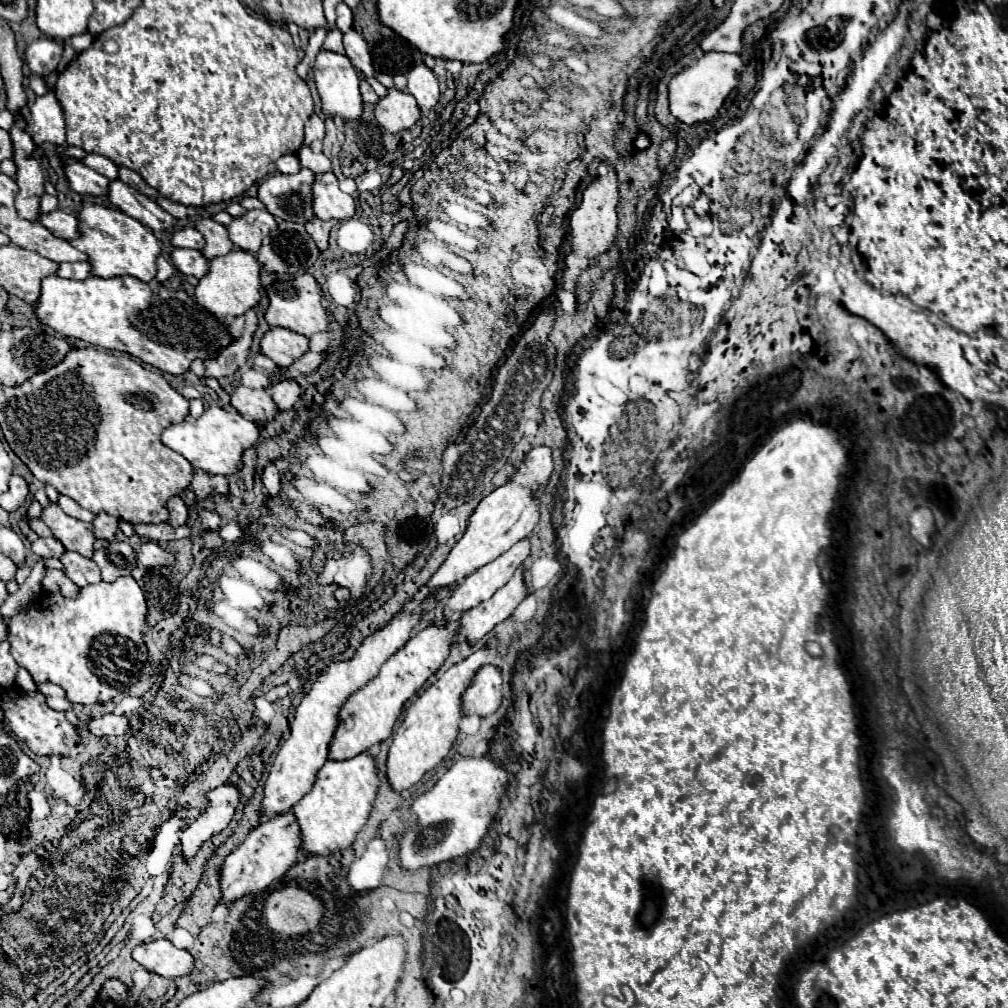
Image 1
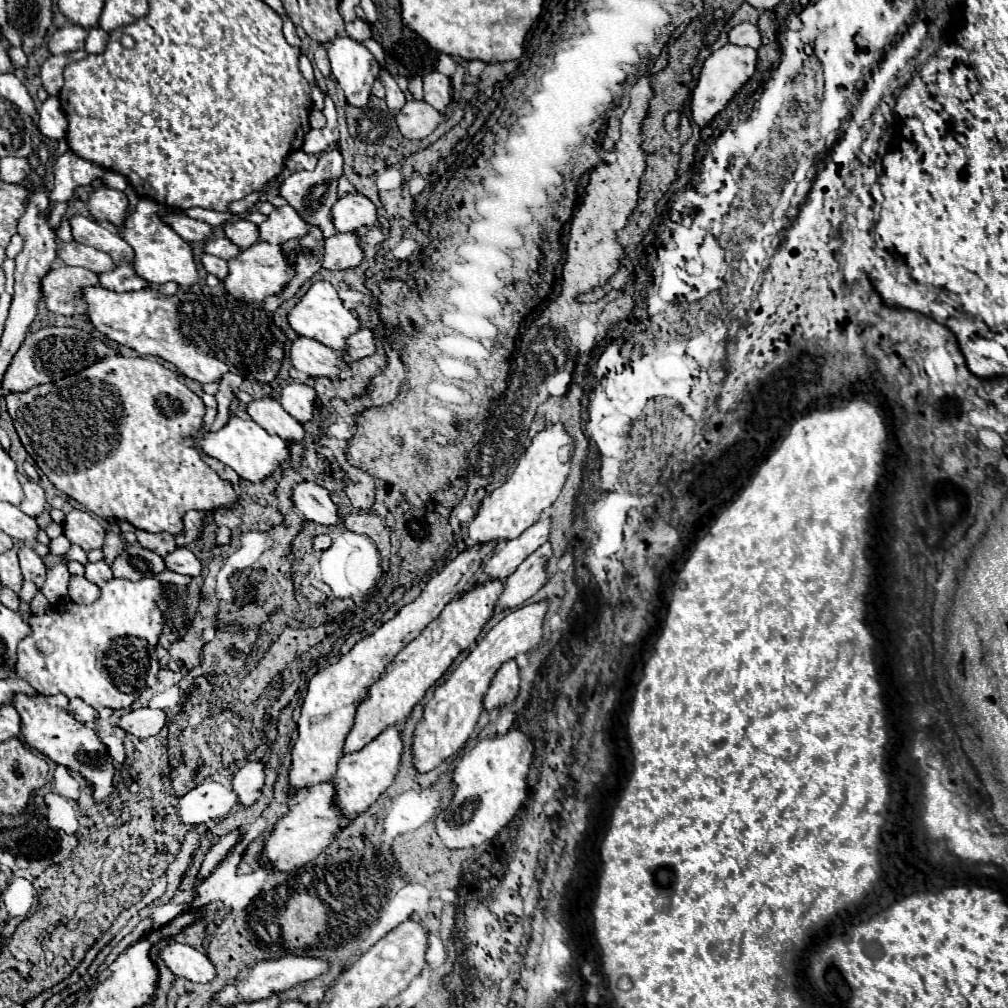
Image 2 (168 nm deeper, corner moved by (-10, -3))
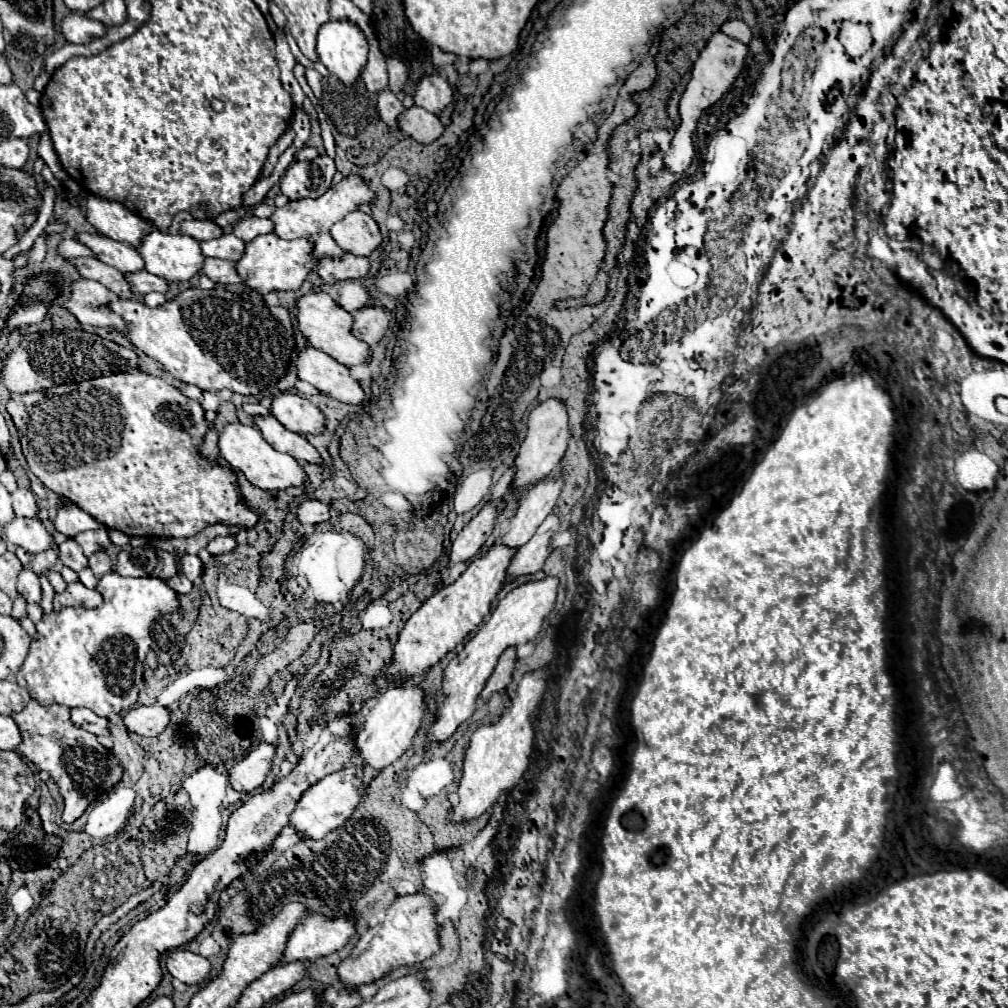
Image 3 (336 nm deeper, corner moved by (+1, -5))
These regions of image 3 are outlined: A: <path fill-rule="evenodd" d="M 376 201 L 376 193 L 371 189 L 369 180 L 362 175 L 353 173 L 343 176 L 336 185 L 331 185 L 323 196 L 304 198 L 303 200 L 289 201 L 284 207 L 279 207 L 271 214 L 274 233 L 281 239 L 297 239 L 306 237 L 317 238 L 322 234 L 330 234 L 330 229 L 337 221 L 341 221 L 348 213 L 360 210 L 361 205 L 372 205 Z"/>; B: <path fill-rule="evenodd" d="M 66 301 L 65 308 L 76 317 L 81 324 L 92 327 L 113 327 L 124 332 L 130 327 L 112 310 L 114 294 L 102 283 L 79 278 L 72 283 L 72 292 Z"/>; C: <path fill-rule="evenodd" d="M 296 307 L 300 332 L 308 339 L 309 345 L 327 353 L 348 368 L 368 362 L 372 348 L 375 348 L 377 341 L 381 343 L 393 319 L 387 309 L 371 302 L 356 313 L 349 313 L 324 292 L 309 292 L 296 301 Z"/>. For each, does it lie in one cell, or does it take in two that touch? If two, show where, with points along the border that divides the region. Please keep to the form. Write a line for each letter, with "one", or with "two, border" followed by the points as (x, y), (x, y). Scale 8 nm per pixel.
A: one
B: one
C: two, border (352, 314), (352, 332), (372, 347)

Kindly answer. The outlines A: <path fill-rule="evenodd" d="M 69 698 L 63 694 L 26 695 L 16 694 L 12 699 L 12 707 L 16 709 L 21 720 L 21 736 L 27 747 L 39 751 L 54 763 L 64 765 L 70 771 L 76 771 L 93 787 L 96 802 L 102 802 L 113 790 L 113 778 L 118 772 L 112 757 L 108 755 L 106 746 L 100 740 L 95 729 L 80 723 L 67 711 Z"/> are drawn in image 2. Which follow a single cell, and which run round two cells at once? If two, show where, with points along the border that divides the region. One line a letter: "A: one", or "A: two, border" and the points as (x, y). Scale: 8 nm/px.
A: one

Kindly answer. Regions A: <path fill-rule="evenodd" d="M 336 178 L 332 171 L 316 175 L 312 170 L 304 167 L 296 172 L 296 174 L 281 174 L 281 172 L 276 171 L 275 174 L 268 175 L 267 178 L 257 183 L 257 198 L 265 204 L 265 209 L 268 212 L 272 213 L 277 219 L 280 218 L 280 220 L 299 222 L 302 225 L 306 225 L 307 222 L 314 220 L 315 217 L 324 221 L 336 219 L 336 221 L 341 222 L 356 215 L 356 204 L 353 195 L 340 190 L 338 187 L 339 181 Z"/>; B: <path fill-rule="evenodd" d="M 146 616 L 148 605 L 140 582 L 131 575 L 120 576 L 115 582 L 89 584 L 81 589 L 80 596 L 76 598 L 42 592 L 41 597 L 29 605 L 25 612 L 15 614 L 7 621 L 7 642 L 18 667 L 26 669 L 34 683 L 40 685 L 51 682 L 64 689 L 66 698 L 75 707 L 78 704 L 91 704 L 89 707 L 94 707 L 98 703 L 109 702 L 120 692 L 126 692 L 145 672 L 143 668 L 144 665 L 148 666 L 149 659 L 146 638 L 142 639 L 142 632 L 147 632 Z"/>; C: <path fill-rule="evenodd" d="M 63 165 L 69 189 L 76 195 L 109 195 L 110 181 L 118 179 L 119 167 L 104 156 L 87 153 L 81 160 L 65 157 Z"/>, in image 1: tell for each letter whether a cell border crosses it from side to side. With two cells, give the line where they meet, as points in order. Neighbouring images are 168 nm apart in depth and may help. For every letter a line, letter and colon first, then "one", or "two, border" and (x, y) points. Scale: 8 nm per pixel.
A: two, border (316, 175), (311, 187), (313, 193), (312, 209), (315, 216)
B: one
C: two, border (79, 161), (105, 175), (110, 180)

